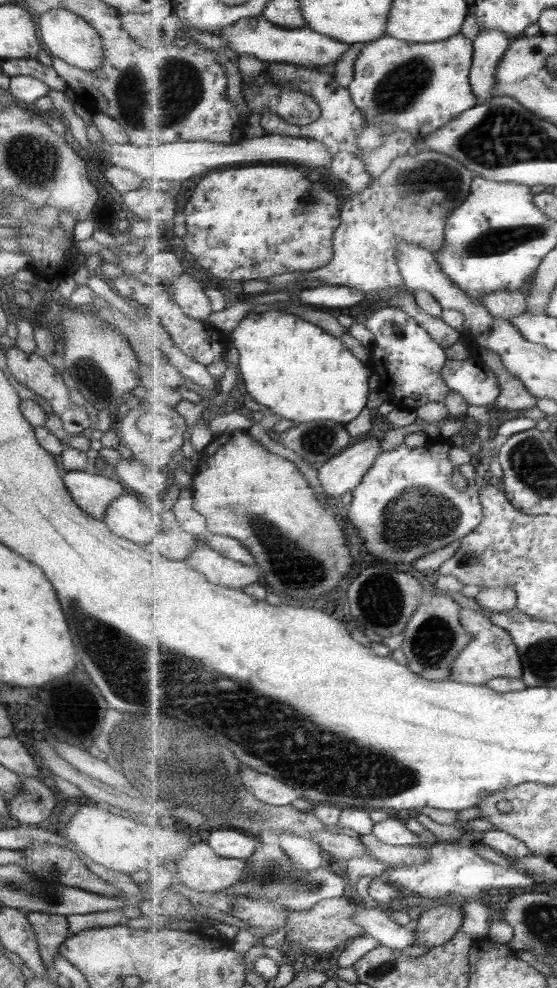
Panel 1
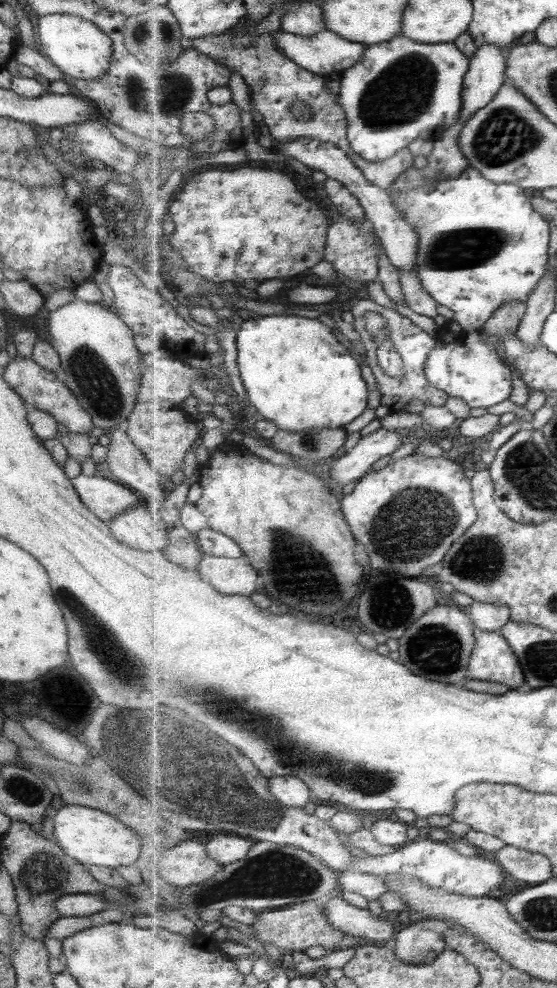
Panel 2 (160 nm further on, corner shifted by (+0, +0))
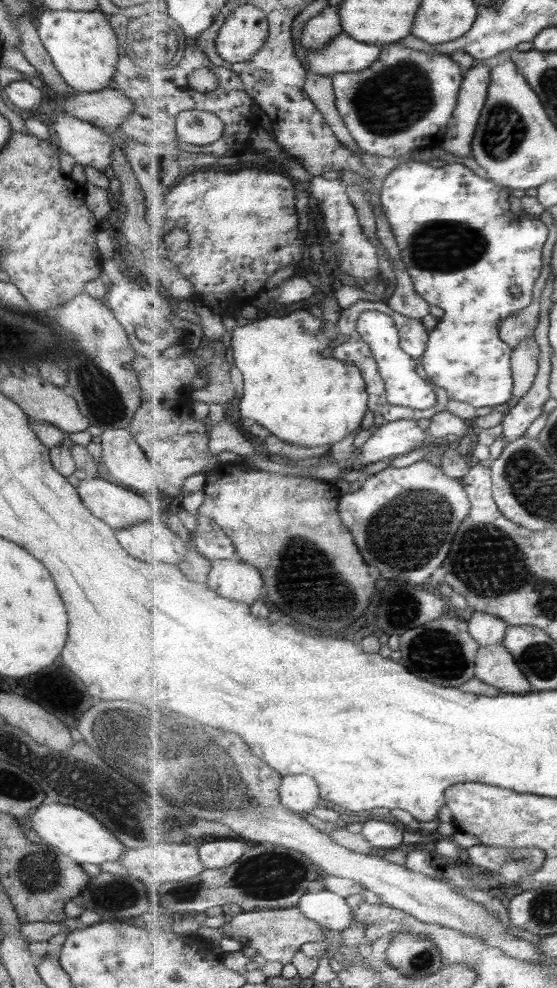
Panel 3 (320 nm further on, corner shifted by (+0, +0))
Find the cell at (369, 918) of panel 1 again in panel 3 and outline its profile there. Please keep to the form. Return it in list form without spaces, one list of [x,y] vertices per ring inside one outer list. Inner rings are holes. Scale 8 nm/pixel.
[[[325,888],[322,891],[306,892],[298,902],[298,908],[305,917],[325,929],[342,931],[355,923],[355,915],[347,899]]]

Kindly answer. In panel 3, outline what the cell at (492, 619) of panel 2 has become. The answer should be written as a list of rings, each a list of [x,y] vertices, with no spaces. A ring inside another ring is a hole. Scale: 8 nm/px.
[[[472,611],[466,615],[469,632],[475,640],[479,641],[480,646],[491,646],[504,642],[506,630],[510,627],[508,622],[487,612]]]

